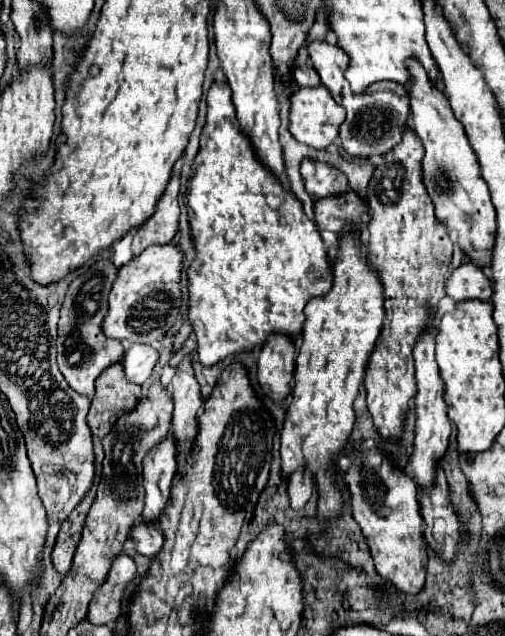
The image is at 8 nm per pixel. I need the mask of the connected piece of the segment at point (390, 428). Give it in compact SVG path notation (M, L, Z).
M406 128L404 140L392 150L388 150L384 154L384 162L374 170L370 186L368 186L368 198L366 198L368 210L370 210L368 258L382 278L384 296L386 296L384 300L386 318L384 318L378 342L366 364L364 386L368 390L368 410L374 418L374 426L384 438L402 434L402 418L408 410L410 400L416 394L412 348L416 344L416 338L424 330L424 324L436 316L438 300L444 296L446 276L452 272L452 240L448 236L446 226L438 222L438 218L434 216L434 204L428 198L426 186L422 182L422 158L424 158L424 146L420 138L410 128Z

